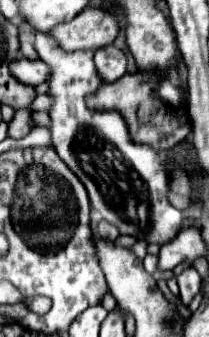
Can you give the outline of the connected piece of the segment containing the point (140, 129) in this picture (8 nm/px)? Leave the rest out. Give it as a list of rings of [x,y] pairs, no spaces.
[[[154,71],[126,73],[114,83],[104,83],[94,95],[88,97],[88,105],[94,109],[118,109],[124,115],[130,127],[130,135],[136,143],[150,143],[154,149],[166,151],[176,143],[184,141],[192,133],[192,121],[188,117],[184,103],[174,109],[166,105],[162,99],[158,99],[154,93],[156,85],[158,85],[158,77]]]

